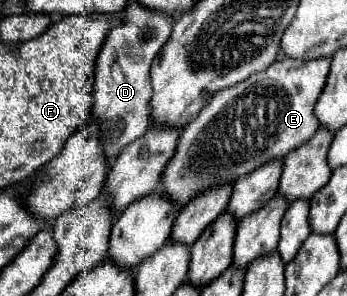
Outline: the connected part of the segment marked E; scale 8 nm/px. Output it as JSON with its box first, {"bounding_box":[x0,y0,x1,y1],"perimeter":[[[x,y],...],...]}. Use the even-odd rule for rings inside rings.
{"bounding_box":[161,57,331,207],"perimeter":[[[319,57],[315,61],[283,59],[283,61],[275,61],[265,71],[249,77],[247,81],[219,91],[199,111],[199,115],[185,125],[177,151],[163,173],[161,191],[165,191],[173,201],[177,201],[183,207],[195,193],[219,183],[235,183],[239,177],[249,175],[259,165],[271,159],[285,157],[287,153],[295,151],[319,127],[319,121],[315,121],[315,101],[323,91],[329,67],[331,67],[331,59],[327,57]]]}

